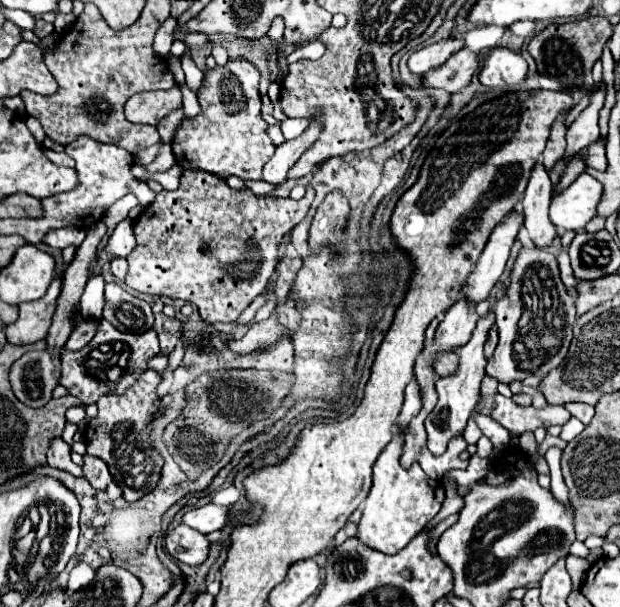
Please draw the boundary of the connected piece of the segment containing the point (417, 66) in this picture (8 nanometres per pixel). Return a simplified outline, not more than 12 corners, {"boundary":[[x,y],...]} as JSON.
{"boundary":[[463,39],[427,45],[409,57],[409,69],[423,75],[441,67],[465,47]]}

